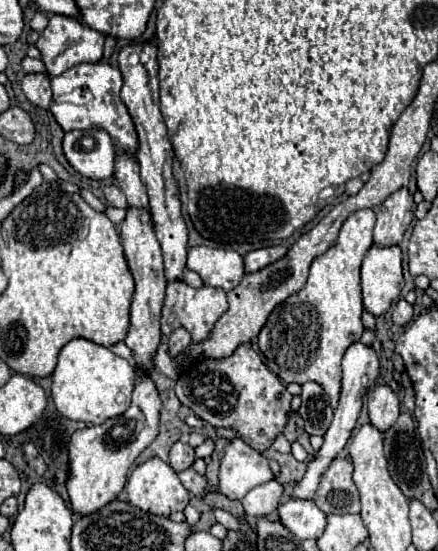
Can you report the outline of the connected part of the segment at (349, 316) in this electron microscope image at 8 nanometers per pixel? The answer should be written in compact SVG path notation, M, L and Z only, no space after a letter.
M363 208L353 212L341 226L341 232L335 244L321 256L311 262L307 284L291 294L283 304L279 304L267 318L261 334L259 334L259 350L267 358L269 370L273 370L285 382L305 384L307 380L317 382L329 396L331 406L337 406L339 392L341 392L341 358L345 350L355 344L363 334L363 300L361 300L361 282L359 282L359 268L365 252L373 246L373 226L375 226L375 212L371 208Z

